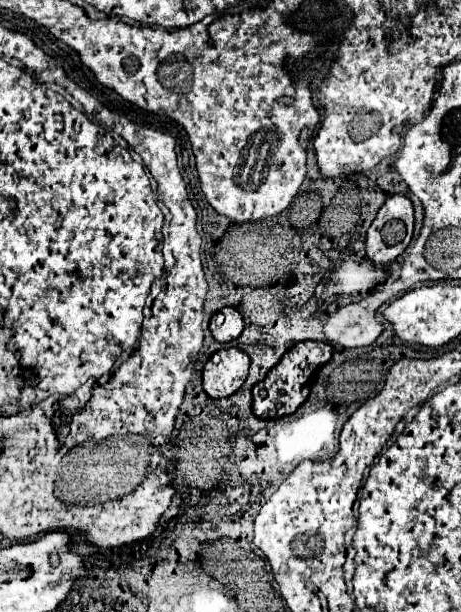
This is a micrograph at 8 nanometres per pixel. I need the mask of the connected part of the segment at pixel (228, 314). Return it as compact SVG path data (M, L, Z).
M223 307L221 313L225 315L225 323L223 325L213 325L211 323L211 333L213 333L215 341L229 343L229 341L233 341L233 339L237 339L241 335L241 331L243 331L243 317L233 307Z

